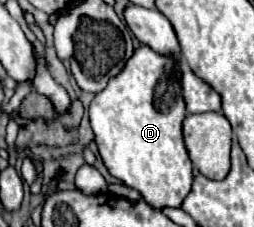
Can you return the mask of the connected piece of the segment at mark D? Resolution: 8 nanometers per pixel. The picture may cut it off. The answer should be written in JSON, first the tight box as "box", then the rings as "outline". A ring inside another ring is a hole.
{"box":[89,45,193,211],"outline":[[[143,45],[135,49],[135,55],[127,61],[125,69],[117,77],[113,77],[101,93],[95,95],[89,107],[95,143],[107,171],[115,179],[123,181],[127,187],[137,189],[143,201],[159,211],[165,207],[181,207],[193,183],[193,165],[189,161],[181,135],[181,123],[185,119],[185,103],[181,95],[177,65],[179,65],[177,61],[163,57]]]}

